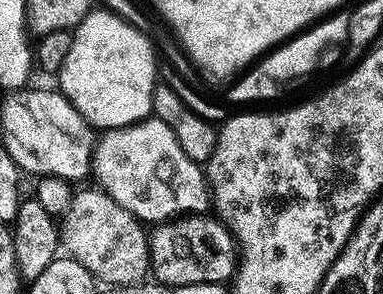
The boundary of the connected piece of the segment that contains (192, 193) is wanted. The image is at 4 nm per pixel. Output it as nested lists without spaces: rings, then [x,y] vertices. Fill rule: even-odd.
[[[154,116],[120,130],[102,131],[91,151],[90,173],[99,181],[98,189],[144,224],[202,214],[209,206],[204,167],[181,152],[169,124],[161,124]]]

